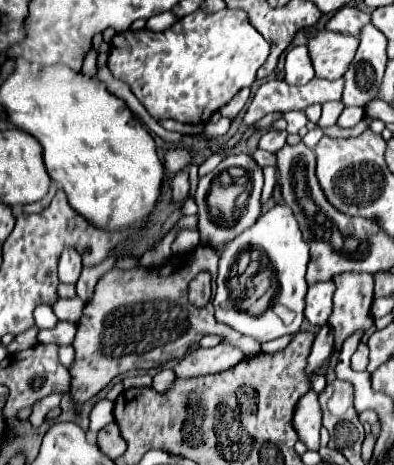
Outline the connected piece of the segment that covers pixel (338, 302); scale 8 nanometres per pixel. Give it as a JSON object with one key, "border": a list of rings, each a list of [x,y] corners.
{"border":[[[332,278],[332,282],[336,286],[334,312],[328,324],[334,330],[336,350],[340,350],[348,336],[372,326],[372,284],[360,284],[358,278]]]}

